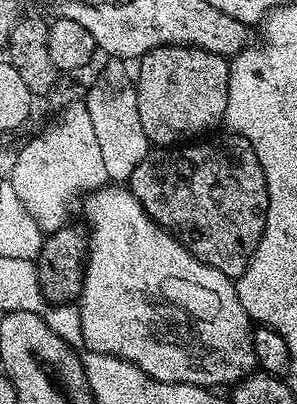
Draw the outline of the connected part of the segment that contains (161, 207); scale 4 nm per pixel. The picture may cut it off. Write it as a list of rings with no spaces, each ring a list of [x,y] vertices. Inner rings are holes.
[[[224,134],[217,135],[206,143],[189,141],[184,145],[162,146],[160,149],[150,150],[130,173],[127,186],[158,227],[172,229],[195,258],[236,281],[244,276],[247,265],[253,260],[253,254],[261,244],[269,208],[269,190],[263,165],[259,165],[259,157],[254,153],[251,141],[247,141],[247,137],[242,135]]]

